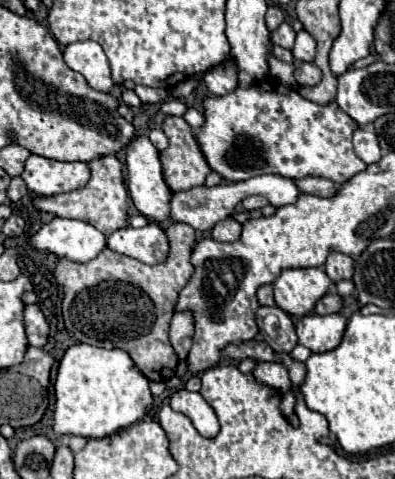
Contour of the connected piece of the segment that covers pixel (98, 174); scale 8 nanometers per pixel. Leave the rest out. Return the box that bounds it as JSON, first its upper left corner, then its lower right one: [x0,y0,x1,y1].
[35,156,127,236]

